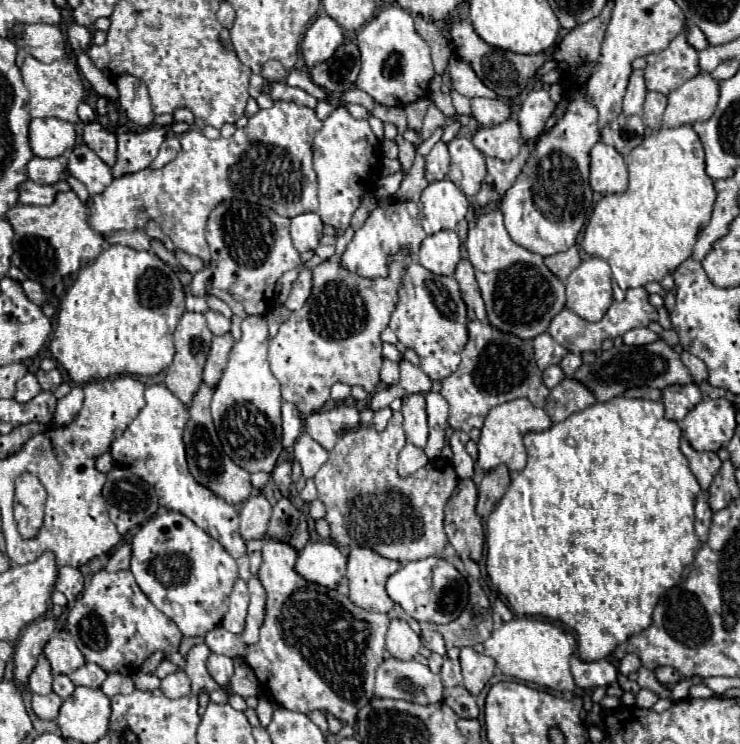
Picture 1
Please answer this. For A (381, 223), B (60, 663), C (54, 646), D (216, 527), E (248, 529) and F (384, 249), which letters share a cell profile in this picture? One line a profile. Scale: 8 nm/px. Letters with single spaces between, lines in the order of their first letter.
A F
B C
D
E

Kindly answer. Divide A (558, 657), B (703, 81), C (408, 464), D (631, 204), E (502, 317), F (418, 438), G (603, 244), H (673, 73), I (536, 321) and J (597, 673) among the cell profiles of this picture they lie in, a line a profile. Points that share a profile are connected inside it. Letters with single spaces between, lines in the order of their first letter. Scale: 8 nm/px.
A
B
C
D G
E I
F
H
J

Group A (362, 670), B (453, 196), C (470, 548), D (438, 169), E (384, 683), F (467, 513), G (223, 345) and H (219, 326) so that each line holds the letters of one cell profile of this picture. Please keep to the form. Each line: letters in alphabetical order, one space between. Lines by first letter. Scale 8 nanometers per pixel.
A
B
C F
D
E
G
H

